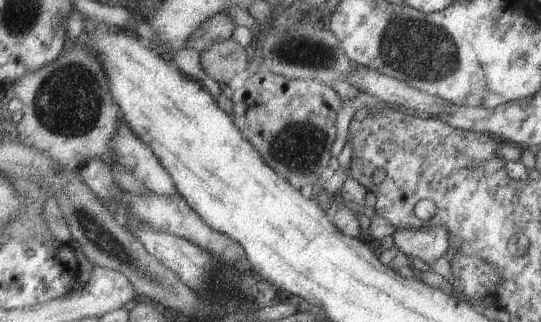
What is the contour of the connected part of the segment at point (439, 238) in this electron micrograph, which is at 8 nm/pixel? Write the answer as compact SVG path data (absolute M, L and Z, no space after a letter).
M444 226L416 228L416 230L396 230L392 234L394 246L402 250L412 260L418 258L426 264L442 258L450 246L450 232Z

